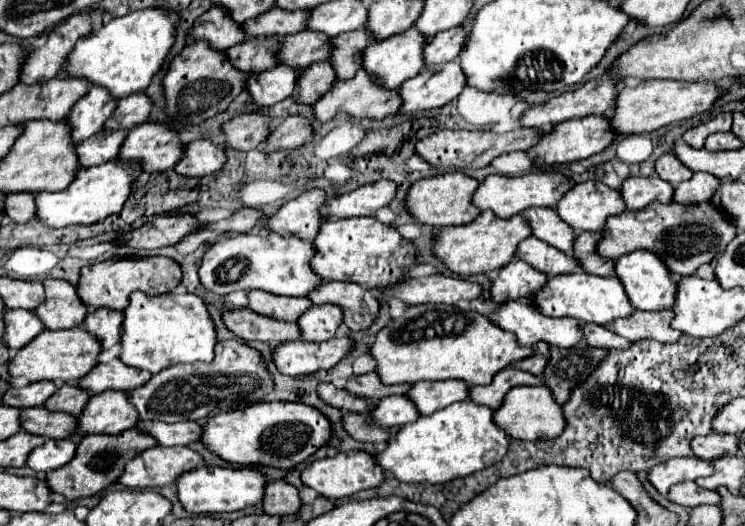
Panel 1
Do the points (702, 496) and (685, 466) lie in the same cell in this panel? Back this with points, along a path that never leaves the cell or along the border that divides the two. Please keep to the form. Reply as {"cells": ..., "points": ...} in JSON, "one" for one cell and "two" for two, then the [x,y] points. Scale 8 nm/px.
{"cells":"two","points":[[667,495],[668,491],[673,486],[683,483],[684,481],[695,481]]}

